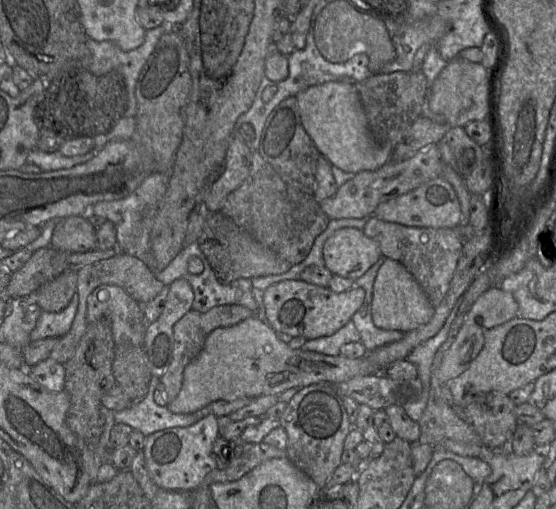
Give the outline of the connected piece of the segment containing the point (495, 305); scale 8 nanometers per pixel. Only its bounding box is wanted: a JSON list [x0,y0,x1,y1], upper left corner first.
[439,285,518,385]

